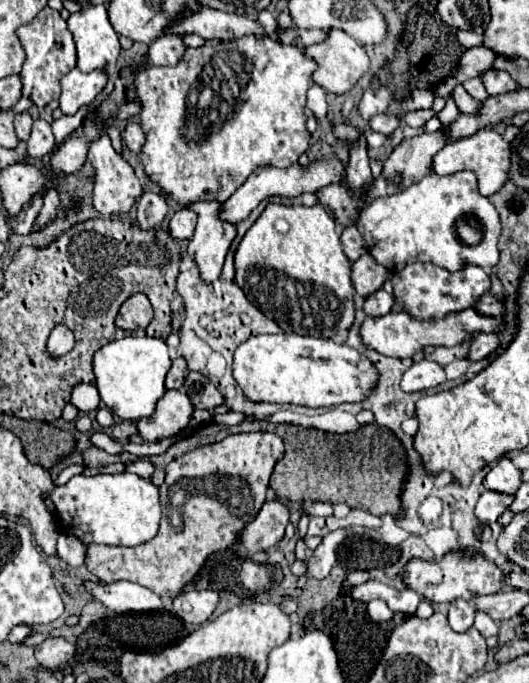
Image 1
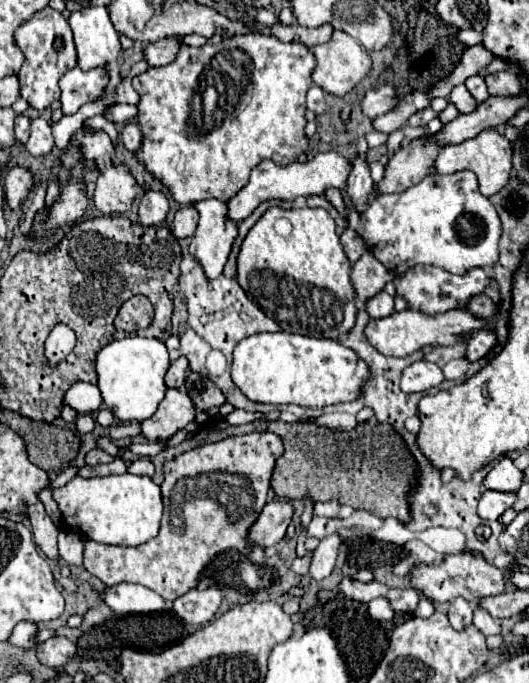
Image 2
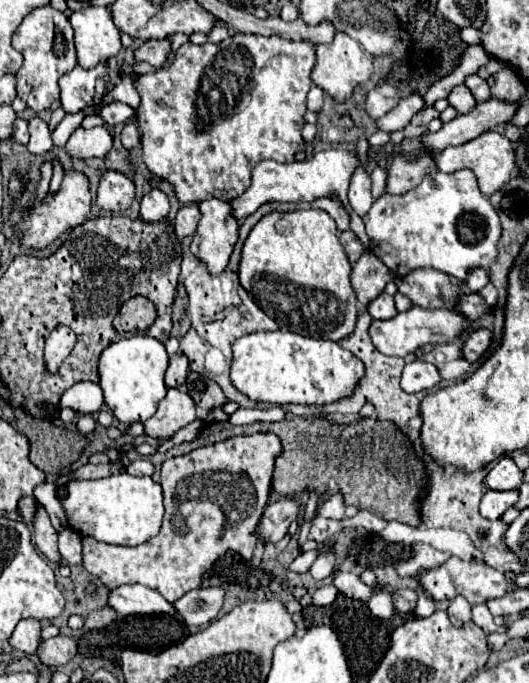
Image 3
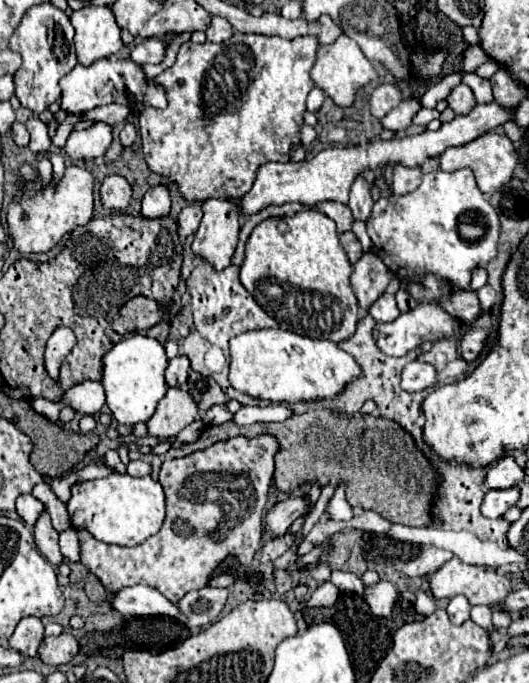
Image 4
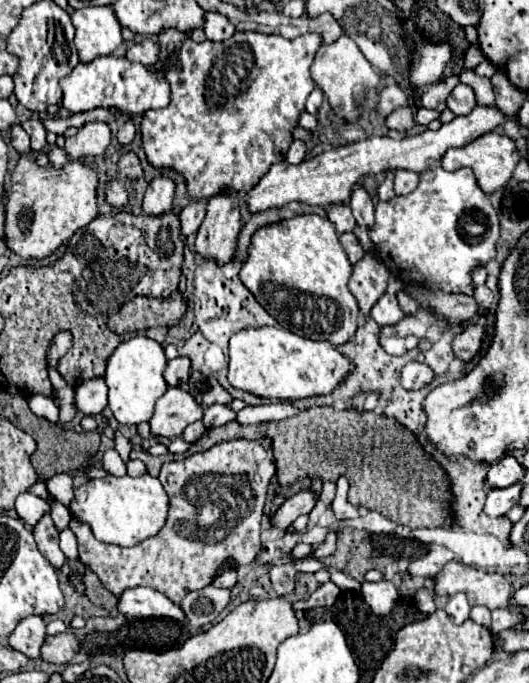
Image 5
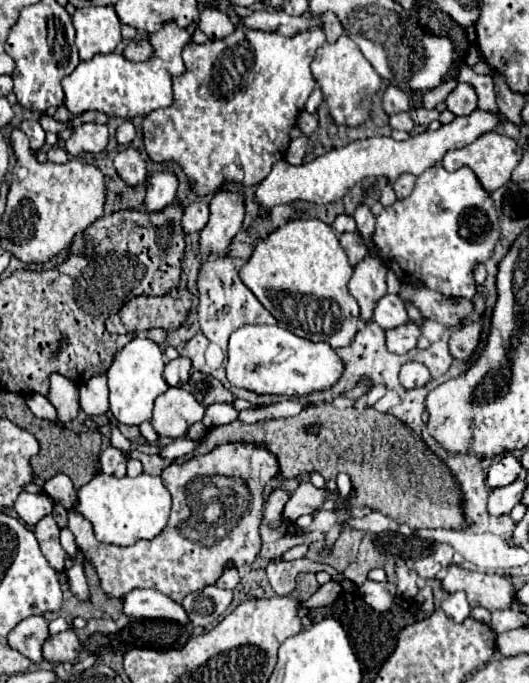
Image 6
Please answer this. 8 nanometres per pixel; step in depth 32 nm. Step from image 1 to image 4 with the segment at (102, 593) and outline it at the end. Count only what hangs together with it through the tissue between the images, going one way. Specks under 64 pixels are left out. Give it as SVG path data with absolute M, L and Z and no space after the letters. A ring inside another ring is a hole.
M142 584L120 588L120 592L114 592L112 608L122 616L180 616L176 604L172 604L154 588Z

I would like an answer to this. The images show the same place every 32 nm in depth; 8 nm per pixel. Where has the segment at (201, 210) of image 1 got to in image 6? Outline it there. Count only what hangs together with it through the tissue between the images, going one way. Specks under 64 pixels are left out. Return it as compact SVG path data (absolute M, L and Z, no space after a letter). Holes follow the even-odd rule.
M220 190L212 196L210 218L198 234L198 250L202 254L228 256L228 246L234 236L242 230L244 220L244 198L240 192Z

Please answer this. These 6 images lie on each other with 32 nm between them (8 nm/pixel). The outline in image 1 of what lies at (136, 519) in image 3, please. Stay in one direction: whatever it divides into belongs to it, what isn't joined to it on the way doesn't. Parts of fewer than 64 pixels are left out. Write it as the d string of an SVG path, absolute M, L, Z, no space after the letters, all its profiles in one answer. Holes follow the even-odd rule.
M96 474L72 476L66 484L52 490L52 504L56 508L58 526L64 526L76 538L88 544L110 546L138 546L152 540L160 524L158 488L136 474Z

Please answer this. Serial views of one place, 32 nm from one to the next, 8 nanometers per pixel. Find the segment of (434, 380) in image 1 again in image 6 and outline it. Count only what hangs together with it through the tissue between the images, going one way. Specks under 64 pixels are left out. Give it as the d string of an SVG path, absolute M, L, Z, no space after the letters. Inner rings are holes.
M408 362L400 370L400 384L410 390L410 388L422 388L430 382L430 370L420 364L420 362Z

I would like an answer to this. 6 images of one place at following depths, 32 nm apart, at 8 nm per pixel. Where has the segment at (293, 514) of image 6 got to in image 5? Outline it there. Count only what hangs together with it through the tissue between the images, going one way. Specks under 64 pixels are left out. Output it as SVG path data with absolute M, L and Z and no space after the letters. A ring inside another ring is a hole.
M304 490L298 492L290 498L286 498L284 504L280 504L280 508L276 510L276 516L270 516L270 524L276 530L288 530L288 526L300 516L300 514L310 514L310 510L314 508L314 504L318 502L318 498L314 498L312 490Z

